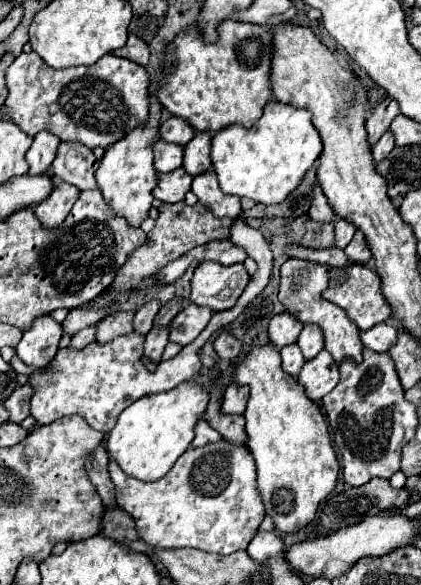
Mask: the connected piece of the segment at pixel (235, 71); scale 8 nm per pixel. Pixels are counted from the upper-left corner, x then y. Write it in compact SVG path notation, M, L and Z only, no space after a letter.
M233 19L219 23L217 31L219 41L205 43L197 25L191 25L167 45L165 79L157 91L157 99L171 115L185 119L195 131L217 133L233 123L251 129L261 117L263 107L273 99L267 85L271 31Z

